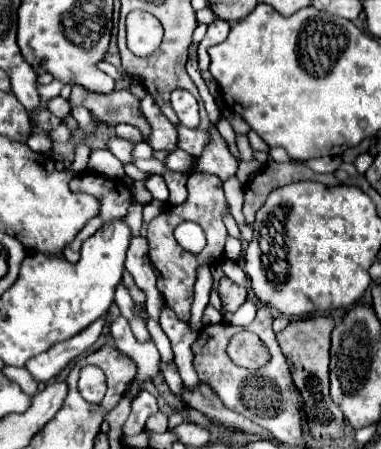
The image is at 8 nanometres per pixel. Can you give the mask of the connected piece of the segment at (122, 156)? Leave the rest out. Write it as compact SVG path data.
M117 138L117 140L109 140L109 144L107 144L107 150L109 152L113 152L115 154L115 150L117 150L117 158L123 162L123 164L127 164L127 162L131 162L131 150L133 150L133 142L129 142L129 140L123 140L123 138Z

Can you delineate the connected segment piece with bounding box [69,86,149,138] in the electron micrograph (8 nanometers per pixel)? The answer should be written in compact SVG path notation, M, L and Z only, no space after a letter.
M73 86L73 92L69 96L69 106L87 108L107 126L117 126L121 122L133 124L143 132L145 138L149 136L149 124L141 116L139 98L135 98L127 90L115 90L111 94L93 94L81 86Z

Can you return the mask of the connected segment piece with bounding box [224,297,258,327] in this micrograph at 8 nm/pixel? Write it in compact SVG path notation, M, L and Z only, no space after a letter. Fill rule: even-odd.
M248 297L236 313L224 313L224 321L235 326L249 325L256 316L257 304L257 298Z

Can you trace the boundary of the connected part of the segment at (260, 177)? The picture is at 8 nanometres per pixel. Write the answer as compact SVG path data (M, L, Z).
M267 162L263 170L245 186L245 204L243 204L243 214L245 222L251 226L255 222L255 212L263 206L267 196L285 184L299 182L299 180L321 180L325 186L337 186L341 184L335 174L315 174L313 170L305 166L295 166L295 164L277 164L277 162Z

